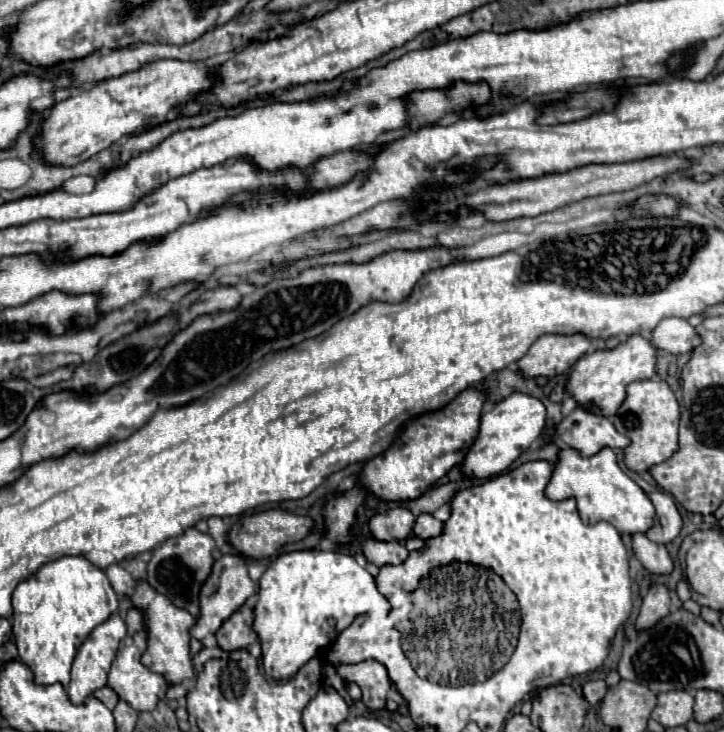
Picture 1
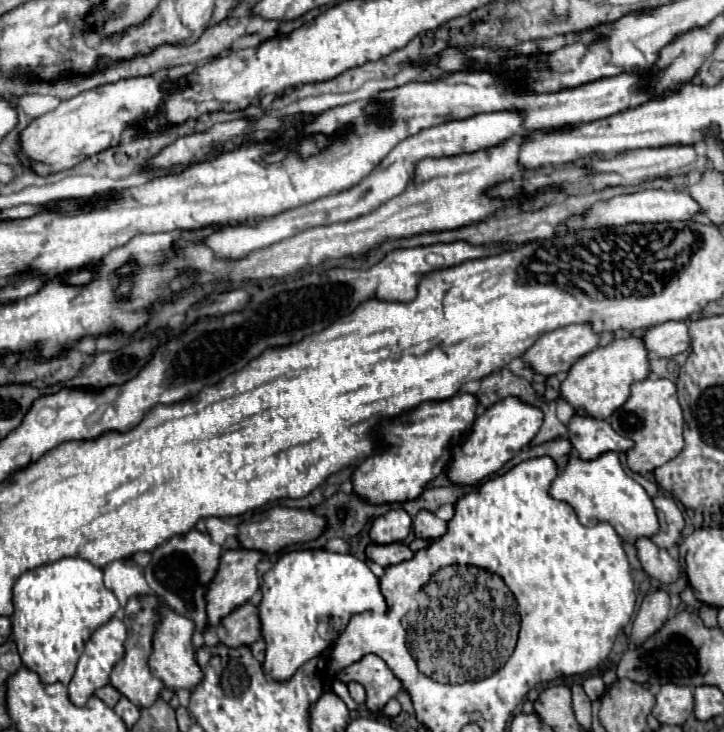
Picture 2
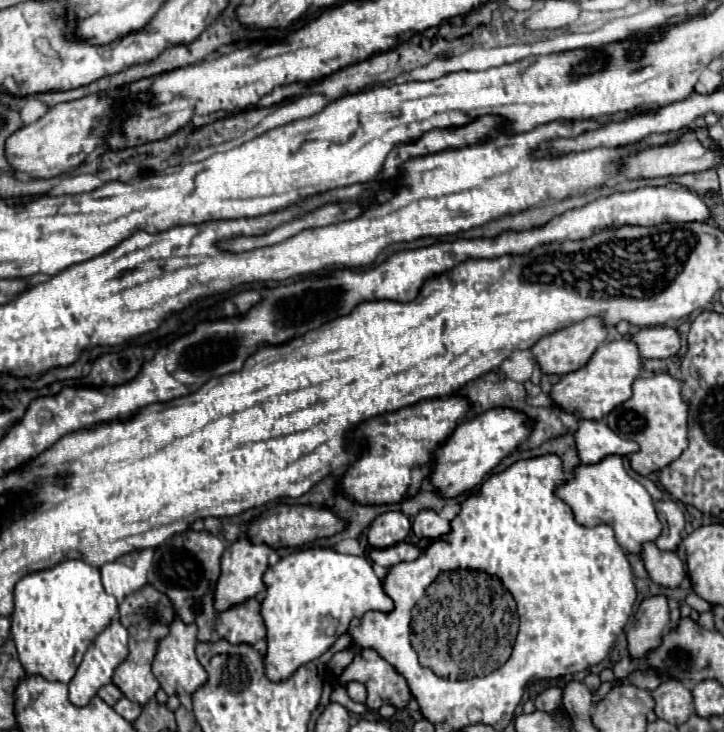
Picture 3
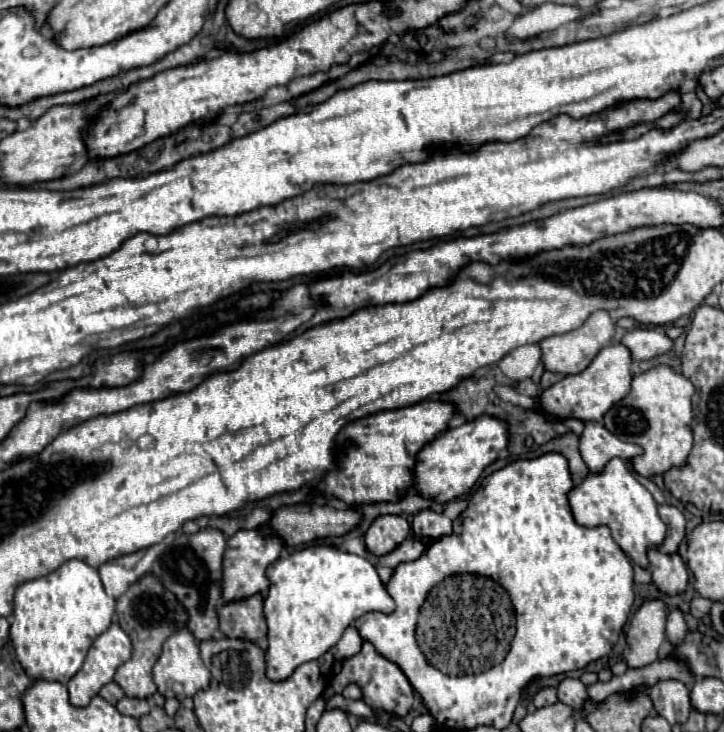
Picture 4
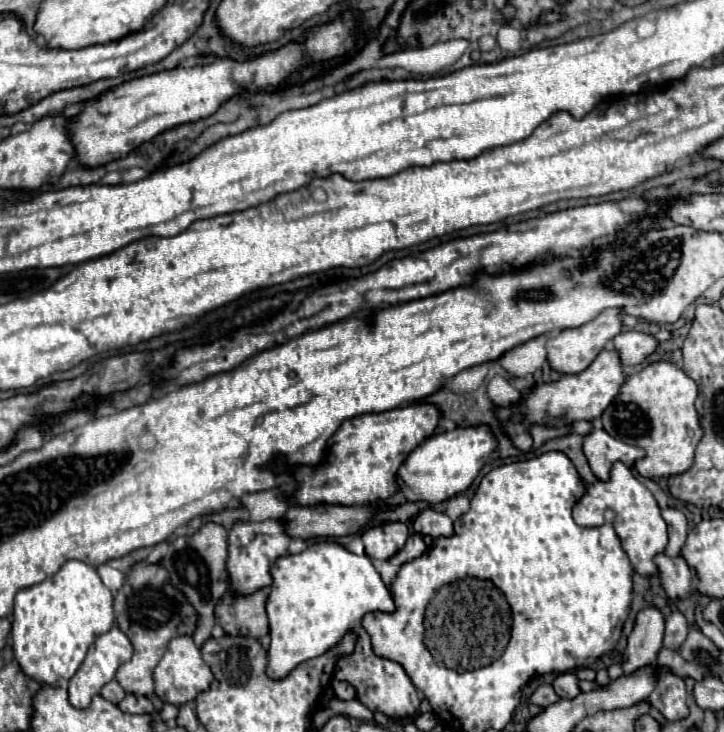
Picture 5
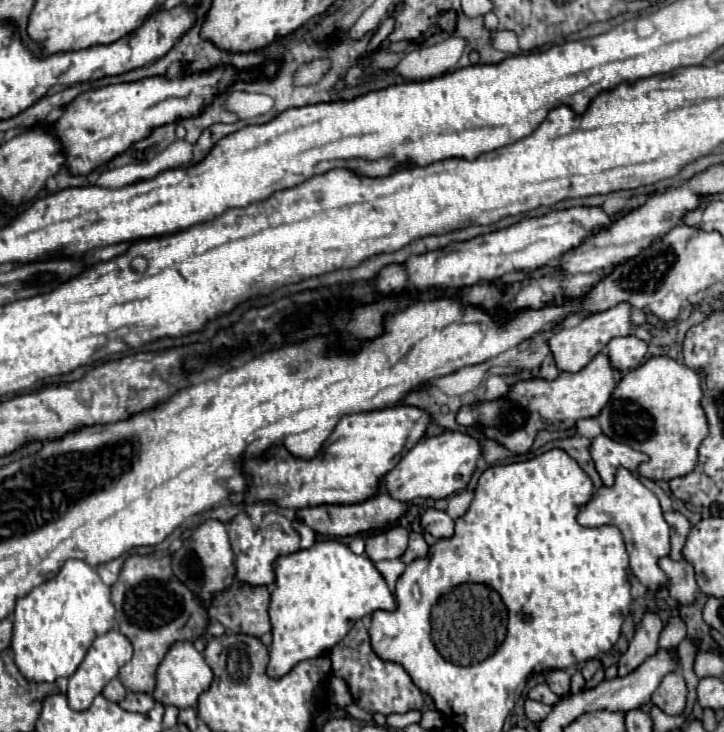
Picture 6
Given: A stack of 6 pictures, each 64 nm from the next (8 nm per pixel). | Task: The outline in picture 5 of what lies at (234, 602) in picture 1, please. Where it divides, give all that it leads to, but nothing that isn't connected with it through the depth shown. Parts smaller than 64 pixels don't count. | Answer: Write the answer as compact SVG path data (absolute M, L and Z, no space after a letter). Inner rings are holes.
M280 520L264 522L238 522L228 532L228 574L230 574L230 592L256 592L272 584L270 564L284 556L292 538L284 532Z

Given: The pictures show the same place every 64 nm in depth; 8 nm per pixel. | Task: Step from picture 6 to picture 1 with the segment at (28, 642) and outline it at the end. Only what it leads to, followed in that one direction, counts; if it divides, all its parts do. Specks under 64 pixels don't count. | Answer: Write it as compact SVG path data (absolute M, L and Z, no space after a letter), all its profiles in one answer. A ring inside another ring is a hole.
M64 556L60 560L44 564L32 578L18 584L12 594L12 632L16 638L16 648L20 660L34 672L36 684L56 684L68 686L70 682L70 666L72 660L84 642L84 638L92 632L94 626L102 624L118 610L118 594L112 590L104 570L96 568L82 556Z

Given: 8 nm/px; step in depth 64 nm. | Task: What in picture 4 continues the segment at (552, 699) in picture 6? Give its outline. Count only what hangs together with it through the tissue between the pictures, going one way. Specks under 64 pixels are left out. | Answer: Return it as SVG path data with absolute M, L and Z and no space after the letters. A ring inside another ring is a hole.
M544 688L540 690L536 696L534 696L534 704L536 708L544 708L544 706L550 706L550 704L556 704L558 698L556 698L556 688Z

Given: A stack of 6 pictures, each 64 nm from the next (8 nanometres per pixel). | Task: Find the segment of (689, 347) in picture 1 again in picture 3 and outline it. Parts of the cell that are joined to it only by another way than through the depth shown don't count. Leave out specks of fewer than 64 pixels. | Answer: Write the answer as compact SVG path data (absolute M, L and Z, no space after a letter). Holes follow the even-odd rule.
M674 326L642 328L632 336L644 358L670 358L676 356L682 346L682 334Z

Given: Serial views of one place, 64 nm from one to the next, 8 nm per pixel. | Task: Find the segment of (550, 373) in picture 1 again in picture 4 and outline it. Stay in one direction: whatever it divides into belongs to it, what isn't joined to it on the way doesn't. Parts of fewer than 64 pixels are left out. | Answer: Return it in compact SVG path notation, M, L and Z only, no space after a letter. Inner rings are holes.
M604 310L594 312L580 328L544 338L538 344L540 352L542 352L542 364L546 370L556 372L556 374L578 374L592 362L592 358L598 354L598 350L610 342L612 336L614 336L614 322L608 316L608 312L604 312Z

